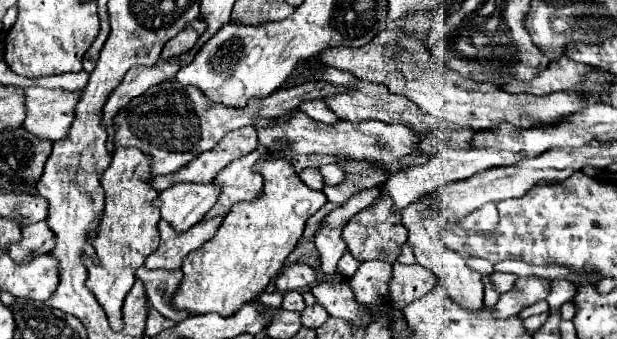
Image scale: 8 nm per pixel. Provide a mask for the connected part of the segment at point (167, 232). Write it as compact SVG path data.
M223 216L201 220L199 224L195 224L195 228L189 228L187 232L175 232L165 220L161 220L159 222L159 232L161 232L159 248L145 260L145 266L165 268L165 270L181 268L181 262L189 252L201 248L205 240L213 238L213 234L219 228L219 222L223 222Z

